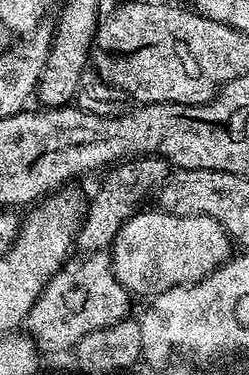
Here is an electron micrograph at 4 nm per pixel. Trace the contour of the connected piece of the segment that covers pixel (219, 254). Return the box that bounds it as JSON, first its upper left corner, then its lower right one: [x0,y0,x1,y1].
[111,208,231,296]

